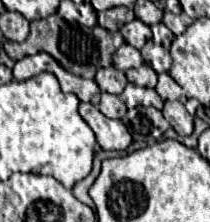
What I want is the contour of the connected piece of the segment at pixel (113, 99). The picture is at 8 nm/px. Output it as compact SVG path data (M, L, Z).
M103 92L103 94L101 94L99 110L101 110L107 118L123 118L123 116L125 116L125 112L127 112L127 107L123 102L121 102L121 98L119 98L119 96Z

